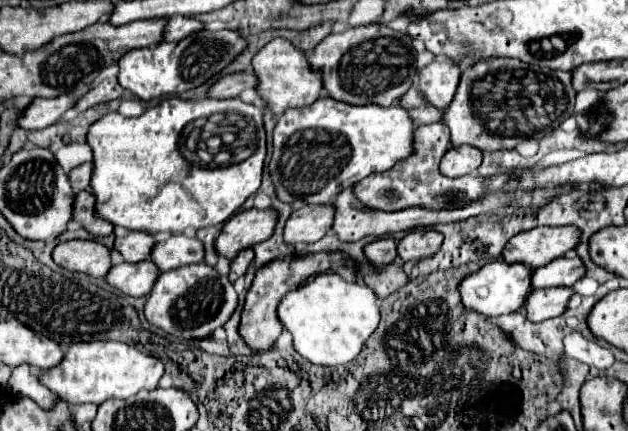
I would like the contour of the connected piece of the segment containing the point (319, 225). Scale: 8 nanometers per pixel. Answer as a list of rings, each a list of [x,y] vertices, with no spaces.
[[[302,206],[294,210],[284,228],[284,238],[288,244],[312,244],[318,242],[334,222],[334,206]]]

